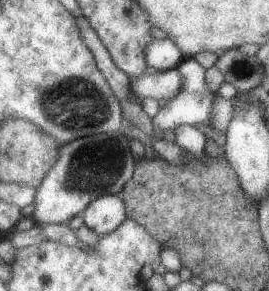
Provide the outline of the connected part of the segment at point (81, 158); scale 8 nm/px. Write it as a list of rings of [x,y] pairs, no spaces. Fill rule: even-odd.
[[[120,131],[110,132],[109,135],[99,133],[83,137],[69,144],[64,144],[59,152],[59,158],[49,174],[45,176],[41,186],[37,189],[35,198],[35,212],[33,220],[39,224],[65,224],[73,216],[83,212],[92,200],[97,200],[105,195],[121,194],[126,184],[134,176],[134,157],[130,148],[131,141]]]

